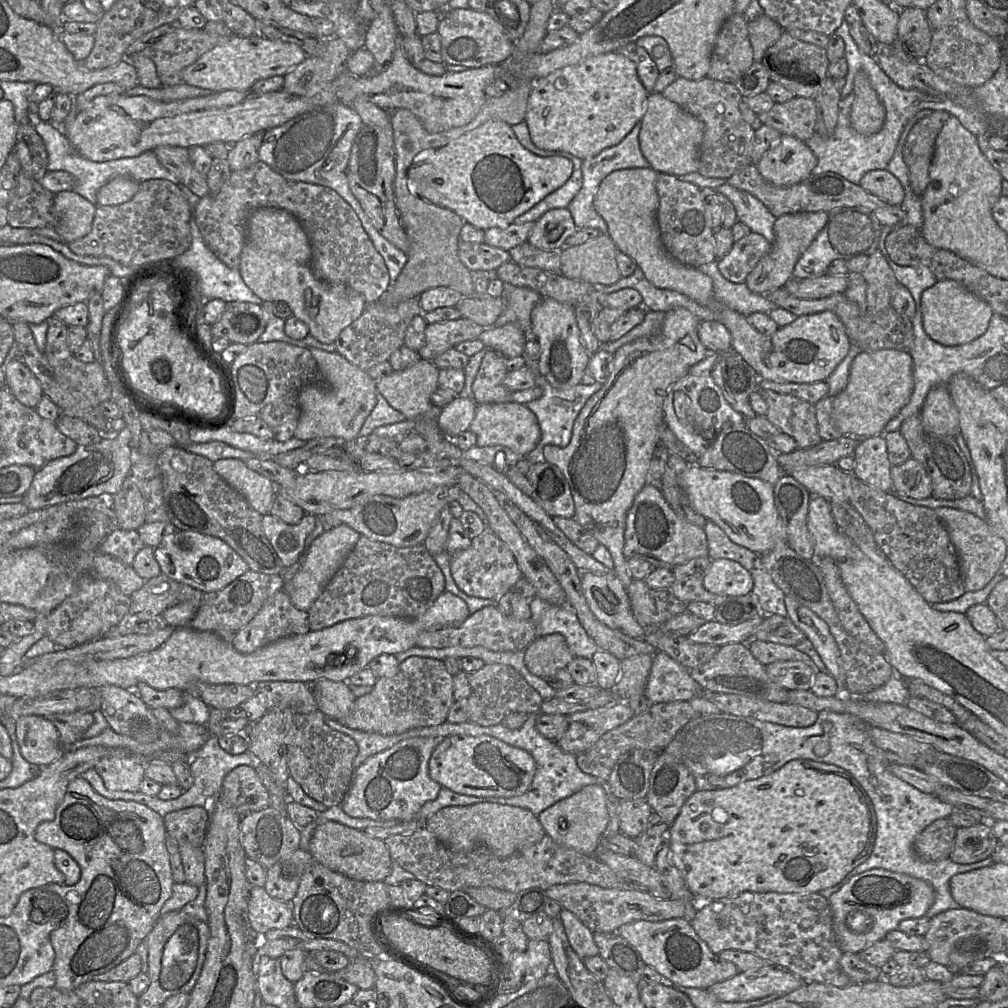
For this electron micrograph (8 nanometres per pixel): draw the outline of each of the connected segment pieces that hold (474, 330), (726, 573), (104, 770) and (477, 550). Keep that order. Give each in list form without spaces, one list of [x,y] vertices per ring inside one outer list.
[[[464,317],[428,324],[425,345],[417,353],[421,359],[432,362],[435,357],[458,343],[478,339],[483,331],[482,326]]]
[[[730,559],[712,560],[703,578],[703,585],[711,593],[723,596],[750,594],[752,575],[741,564]]]
[[[114,749],[94,767],[110,791],[140,790],[145,778],[145,760],[122,749]]]
[[[486,529],[482,534],[472,539],[471,545],[464,550],[451,554],[450,569],[457,586],[469,596],[497,600],[510,591],[523,576],[509,547],[491,530]]]

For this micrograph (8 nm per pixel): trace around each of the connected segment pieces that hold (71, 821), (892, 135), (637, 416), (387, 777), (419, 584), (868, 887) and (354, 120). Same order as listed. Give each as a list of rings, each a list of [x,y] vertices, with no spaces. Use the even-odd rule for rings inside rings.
[[[79,776],[67,786],[56,808],[55,818],[37,826],[35,839],[53,849],[67,852],[81,868],[81,876],[76,884],[67,886],[51,883],[43,887],[46,895],[60,897],[67,907],[67,915],[59,927],[51,932],[50,941],[55,952],[52,968],[56,977],[55,987],[61,991],[71,991],[135,953],[161,917],[161,909],[172,896],[174,883],[166,848],[164,819],[141,803],[101,796]]]
[[[844,19],[842,24],[836,29],[833,35],[839,36],[843,39],[845,44],[845,50],[844,50],[844,56],[843,58],[846,60],[848,65],[848,71],[846,75],[846,81],[845,85],[843,86],[841,90],[841,99],[838,103],[838,120],[836,127],[834,129],[833,134],[828,137],[824,138],[820,136],[818,133],[814,133],[805,143],[809,146],[809,148],[812,150],[812,152],[815,154],[817,158],[817,164],[812,169],[811,174],[812,175],[818,175],[825,172],[834,172],[836,174],[841,175],[846,180],[854,183],[859,184],[861,178],[863,175],[871,170],[883,170],[887,168],[887,165],[889,161],[891,160],[895,149],[898,145],[898,142],[900,140],[900,136],[904,130],[905,125],[921,110],[929,109],[929,110],[941,110],[948,112],[946,109],[940,108],[938,106],[923,106],[923,104],[919,104],[916,102],[916,98],[918,97],[918,94],[928,94],[916,89],[903,89],[896,85],[880,68],[878,65],[875,57],[868,56],[864,53],[862,53],[855,42],[853,41],[852,37],[849,34],[849,24]],[[858,72],[864,72],[867,78],[870,81],[870,84],[872,88],[876,91],[877,96],[883,106],[885,107],[886,116],[885,116],[885,122],[883,124],[883,127],[881,130],[877,133],[870,134],[870,135],[864,135],[859,132],[857,132],[851,125],[850,122],[850,113],[851,113],[851,107],[855,98],[855,95],[853,93],[853,85],[854,85],[854,77]]]
[[[677,307],[665,313],[663,325],[658,335],[640,337],[618,348],[613,353],[612,371],[607,381],[597,392],[589,397],[575,419],[569,444],[565,447],[545,445],[543,448],[543,461],[557,466],[565,476],[570,486],[575,506],[575,516],[573,518],[583,527],[585,531],[593,535],[600,544],[604,545],[609,550],[614,562],[613,573],[620,579],[625,589],[633,580],[633,577],[628,570],[627,558],[623,554],[627,512],[630,509],[637,493],[645,486],[646,483],[650,481],[648,471],[655,447],[660,443],[661,425],[664,424],[663,402],[668,390],[677,380],[687,375],[689,369],[693,365],[699,363],[708,355],[708,350],[702,345],[698,337],[699,323],[699,319],[689,310],[683,307]]]
[[[410,738],[379,752],[366,759],[355,770],[351,786],[340,804],[343,811],[350,817],[369,818],[375,821],[396,820],[398,823],[417,819],[421,807],[428,801],[434,800],[441,785],[434,781],[428,772],[431,754],[441,738]]]
[[[361,535],[310,607],[310,631],[365,616],[414,619],[423,615],[444,591],[445,577],[423,543],[411,547],[396,547]]]
[[[875,868],[854,875],[828,898],[837,944],[843,953],[859,953],[883,940],[902,920],[925,916],[934,897],[928,882],[906,874]]]
[[[336,102],[318,107],[267,130],[259,149],[259,160],[288,180],[321,185],[337,192],[357,214],[375,249],[383,257],[391,282],[394,282],[407,262],[407,254],[373,226],[352,193],[346,174],[354,140],[363,126],[359,114],[350,106]]]

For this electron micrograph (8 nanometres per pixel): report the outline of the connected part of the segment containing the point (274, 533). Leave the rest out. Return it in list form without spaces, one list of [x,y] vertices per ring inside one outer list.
[[[306,513],[301,521],[291,525],[272,514],[262,517],[262,528],[280,558],[284,568],[298,561],[304,550],[306,538],[316,526],[317,516]]]

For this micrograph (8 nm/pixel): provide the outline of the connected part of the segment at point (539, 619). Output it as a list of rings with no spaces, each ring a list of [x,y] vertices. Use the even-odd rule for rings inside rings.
[[[534,596],[528,599],[528,604],[537,638],[553,633],[562,634],[574,657],[591,660],[593,654],[599,650],[568,603],[555,606]]]

